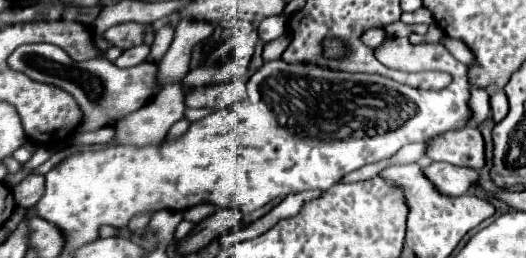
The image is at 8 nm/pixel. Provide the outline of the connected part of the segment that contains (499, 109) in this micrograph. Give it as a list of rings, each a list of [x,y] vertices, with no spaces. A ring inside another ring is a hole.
[[[496,90],[490,96],[490,110],[492,110],[492,120],[500,122],[508,114],[508,100],[504,90]]]

